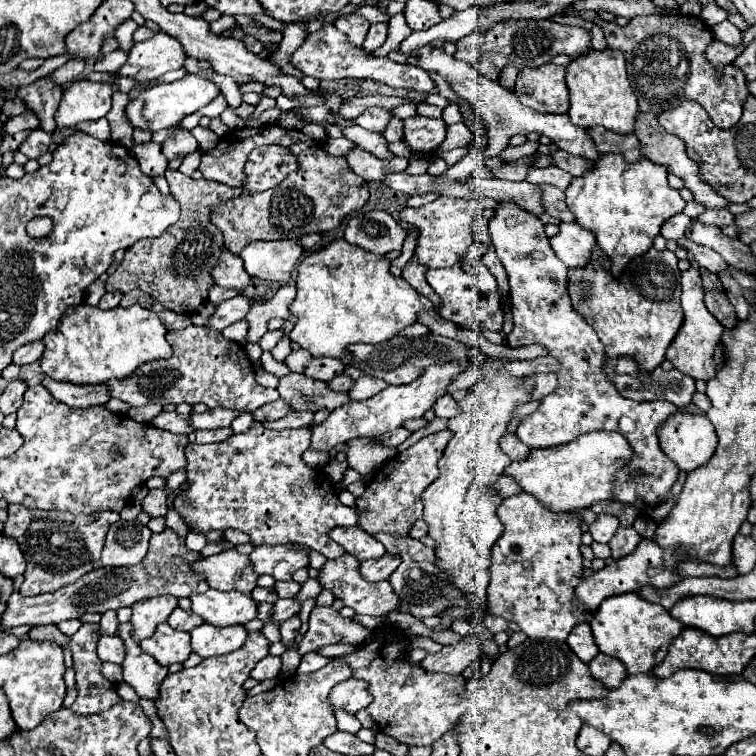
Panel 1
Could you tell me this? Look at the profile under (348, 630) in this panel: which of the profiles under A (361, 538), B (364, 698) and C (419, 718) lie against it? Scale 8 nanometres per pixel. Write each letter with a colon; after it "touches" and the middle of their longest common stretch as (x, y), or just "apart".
A: apart
B: apart
C: touches (366, 639)

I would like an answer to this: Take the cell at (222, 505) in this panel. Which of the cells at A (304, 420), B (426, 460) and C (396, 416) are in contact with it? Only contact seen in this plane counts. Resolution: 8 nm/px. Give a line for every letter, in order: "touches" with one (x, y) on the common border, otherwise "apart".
A: touches (284, 429)
B: touches (358, 514)
C: touches (310, 437)

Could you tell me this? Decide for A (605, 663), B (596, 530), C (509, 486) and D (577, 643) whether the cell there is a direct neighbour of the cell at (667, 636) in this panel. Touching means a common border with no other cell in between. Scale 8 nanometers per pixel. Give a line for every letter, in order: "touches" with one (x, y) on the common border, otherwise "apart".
A: touches (617, 659)
B: apart
C: apart
D: touches (593, 637)

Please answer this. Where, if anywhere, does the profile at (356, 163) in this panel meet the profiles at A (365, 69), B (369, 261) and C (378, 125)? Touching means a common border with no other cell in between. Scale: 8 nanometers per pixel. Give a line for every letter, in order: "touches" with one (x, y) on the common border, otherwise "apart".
A: apart
B: apart
C: apart

